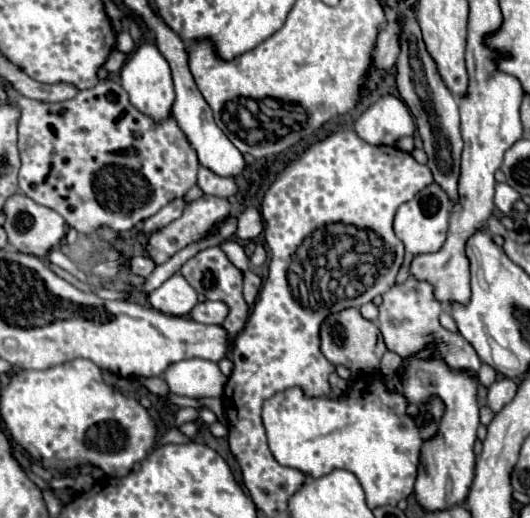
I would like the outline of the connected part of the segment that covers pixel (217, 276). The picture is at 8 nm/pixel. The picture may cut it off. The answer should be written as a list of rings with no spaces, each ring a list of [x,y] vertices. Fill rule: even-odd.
[[[207,247],[203,251],[199,251],[195,257],[191,257],[181,269],[179,273],[187,279],[187,283],[199,293],[199,295],[205,295],[207,299],[211,301],[223,301],[227,303],[229,307],[229,315],[227,319],[223,321],[223,327],[235,337],[243,327],[245,327],[245,321],[247,321],[247,315],[249,315],[249,307],[243,299],[243,273],[227,259],[227,255],[219,249],[219,247]]]

